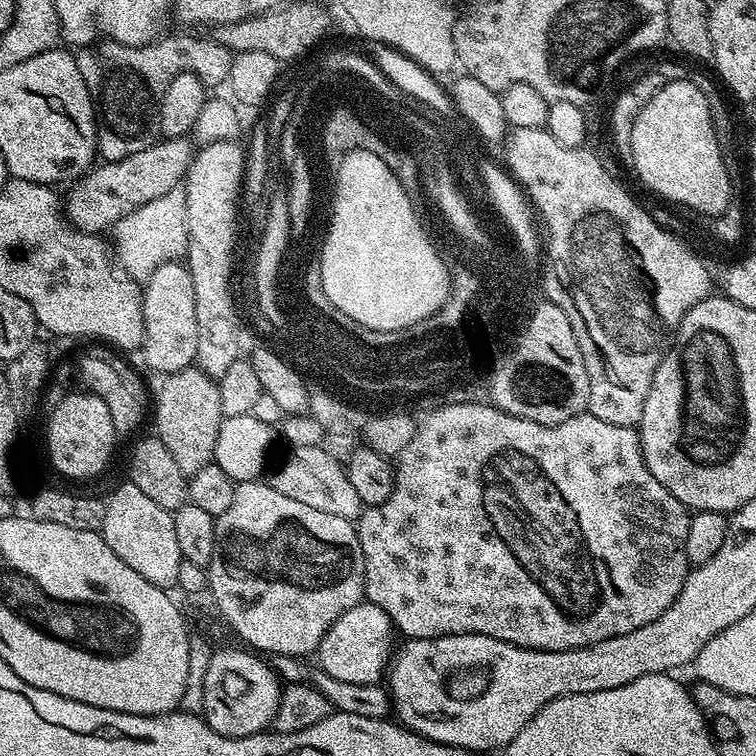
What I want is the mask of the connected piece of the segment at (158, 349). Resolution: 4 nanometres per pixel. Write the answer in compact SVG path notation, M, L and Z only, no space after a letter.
M187 263L163 264L152 271L142 288L144 297L144 360L159 374L189 367L198 350L198 322L194 318L194 282Z

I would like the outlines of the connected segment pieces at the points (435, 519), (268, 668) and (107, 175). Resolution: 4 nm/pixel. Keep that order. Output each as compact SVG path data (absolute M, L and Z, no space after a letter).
M591 414L566 418L566 422L558 422L557 424L539 424L517 416L511 416L508 420L460 422L460 420L440 420L440 416L436 420L436 418L425 415L419 421L418 430L428 440L424 444L418 442L407 444L400 451L394 464L396 481L390 498L386 498L386 502L381 504L365 507L360 513L359 520L355 521L358 542L362 546L362 554L364 555L364 594L367 603L378 606L384 611L392 619L392 627L399 635L401 632L404 638L421 640L434 636L453 636L454 634L473 632L474 634L486 634L490 638L498 638L502 642L516 644L519 648L541 648L542 650L557 652L558 650L581 648L587 644L602 642L606 638L614 638L618 634L626 634L630 630L638 630L638 626L646 626L646 622L654 622L654 618L658 618L658 614L662 614L666 610L666 606L670 606L674 602L674 598L678 598L678 594L684 585L684 579L688 577L690 571L690 565L686 558L686 530L688 529L690 512L682 502L678 502L678 498L674 498L674 494L670 494L670 490L666 490L666 486L662 486L662 482L658 482L658 478L654 478L654 474L650 474L650 470L644 461L644 452L640 448L640 433L635 427L614 426L610 422L602 422L602 418Z
M239 647L220 648L212 652L210 666L206 666L202 713L202 719L218 734L234 738L263 732L271 725L278 710L278 698L282 687L275 667L263 655L247 647Z
M160 138L147 146L137 147L121 160L97 163L69 187L72 189L68 196L66 192L62 207L68 223L73 224L77 232L104 234L119 220L126 218L126 214L138 210L138 206L146 206L146 202L154 202L154 198L162 198L162 194L181 187L194 155L191 143L193 141L188 138Z

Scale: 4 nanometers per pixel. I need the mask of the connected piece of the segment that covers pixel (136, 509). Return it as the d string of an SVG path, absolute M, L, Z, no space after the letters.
M124 482L121 488L116 488L112 492L112 497L107 497L105 506L105 520L102 522L100 532L103 535L106 546L130 566L130 570L138 570L146 582L165 590L172 590L178 584L178 568L181 561L180 551L178 550L178 537L174 535L174 522L172 512L162 509L152 499L146 498L141 490L131 482Z

